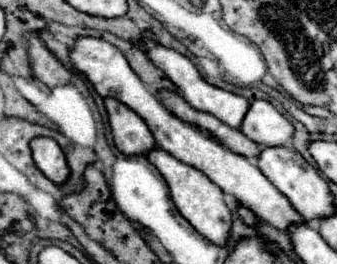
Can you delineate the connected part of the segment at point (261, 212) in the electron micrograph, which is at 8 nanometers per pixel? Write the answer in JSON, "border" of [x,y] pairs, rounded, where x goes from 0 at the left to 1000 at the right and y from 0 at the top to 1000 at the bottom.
{"border":[[[234,140],[205,186],[205,223],[217,254],[270,307],[270,322],[300,367],[353,375],[359,390],[395,413],[442,473],[472,564],[496,572],[501,587],[513,587],[519,602],[567,633],[591,633],[591,648],[602,648],[668,739],[697,746],[703,769],[751,799],[769,830],[804,845],[834,875],[852,875],[864,852],[905,845],[905,830],[869,792],[858,754],[769,648],[769,633],[751,610],[697,587],[691,572],[674,572],[674,557],[638,542],[620,511],[579,496],[579,481],[555,481],[555,466],[531,466],[531,451],[519,451],[519,436],[507,436],[507,420],[496,420],[496,405],[472,390],[472,367],[454,345],[442,345],[430,314],[389,269],[377,223],[341,170],[282,140]]]}

